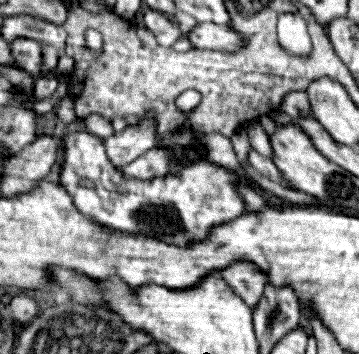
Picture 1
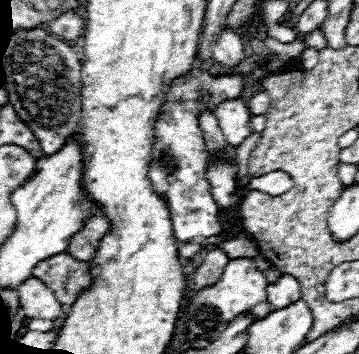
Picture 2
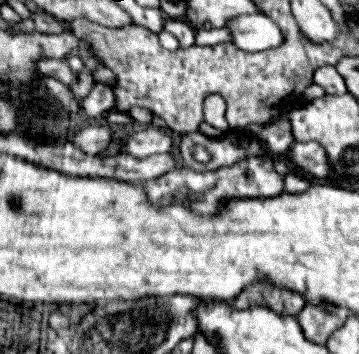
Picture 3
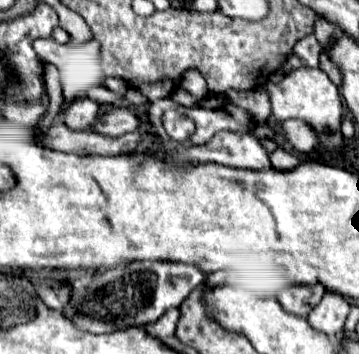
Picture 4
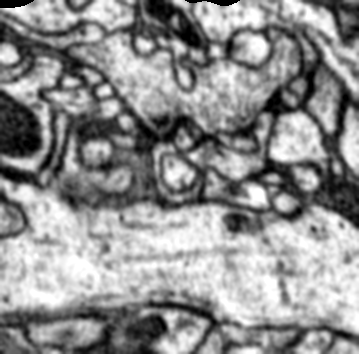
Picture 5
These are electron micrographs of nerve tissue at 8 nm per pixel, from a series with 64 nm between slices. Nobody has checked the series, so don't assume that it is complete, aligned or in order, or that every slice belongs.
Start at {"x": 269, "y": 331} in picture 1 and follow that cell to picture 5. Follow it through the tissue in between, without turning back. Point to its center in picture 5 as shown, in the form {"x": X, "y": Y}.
{"x": 314, "y": 345}

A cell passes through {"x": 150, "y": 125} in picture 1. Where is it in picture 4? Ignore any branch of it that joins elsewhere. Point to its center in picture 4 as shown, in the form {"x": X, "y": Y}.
{"x": 117, "y": 123}

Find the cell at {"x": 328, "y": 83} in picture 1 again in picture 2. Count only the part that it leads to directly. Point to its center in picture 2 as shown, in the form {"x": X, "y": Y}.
{"x": 280, "y": 333}

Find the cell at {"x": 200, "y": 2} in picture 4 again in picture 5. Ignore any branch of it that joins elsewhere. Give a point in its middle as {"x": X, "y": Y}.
{"x": 215, "y": 51}

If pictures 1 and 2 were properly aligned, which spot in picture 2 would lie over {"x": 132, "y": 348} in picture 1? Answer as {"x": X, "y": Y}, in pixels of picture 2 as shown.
{"x": 39, "y": 133}

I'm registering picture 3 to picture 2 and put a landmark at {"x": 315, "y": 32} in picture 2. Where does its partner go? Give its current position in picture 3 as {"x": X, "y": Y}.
{"x": 60, "y": 62}

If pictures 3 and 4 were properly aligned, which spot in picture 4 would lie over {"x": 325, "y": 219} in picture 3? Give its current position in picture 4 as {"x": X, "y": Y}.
{"x": 311, "y": 192}

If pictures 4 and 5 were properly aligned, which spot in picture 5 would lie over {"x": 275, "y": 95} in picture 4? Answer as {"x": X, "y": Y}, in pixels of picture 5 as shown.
{"x": 266, "y": 142}

